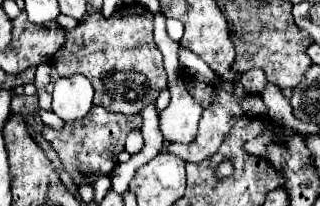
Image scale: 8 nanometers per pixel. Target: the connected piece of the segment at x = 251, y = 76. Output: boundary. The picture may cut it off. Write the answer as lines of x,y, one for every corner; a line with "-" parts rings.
253,68
253,70
247,70
241,74
239,78
241,86
245,88
245,92
251,92
251,94
261,94
263,88
267,86
267,80
265,80
265,74
259,70
259,68

